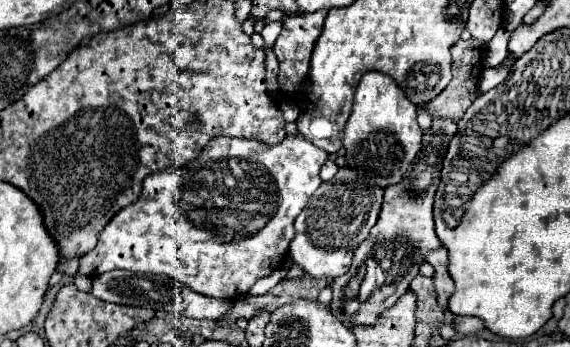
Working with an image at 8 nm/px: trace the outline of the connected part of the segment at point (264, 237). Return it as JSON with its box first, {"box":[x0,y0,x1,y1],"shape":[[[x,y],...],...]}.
{"box":[79,134,329,300],"shape":[[[287,134],[277,146],[257,140],[241,140],[217,136],[193,164],[167,168],[149,174],[143,182],[143,192],[133,206],[117,212],[117,216],[101,230],[97,246],[79,262],[79,274],[99,276],[115,268],[141,274],[167,274],[187,284],[193,292],[233,300],[245,296],[251,286],[277,270],[293,240],[295,216],[305,208],[309,196],[321,186],[319,170],[329,154],[297,134]]]}

